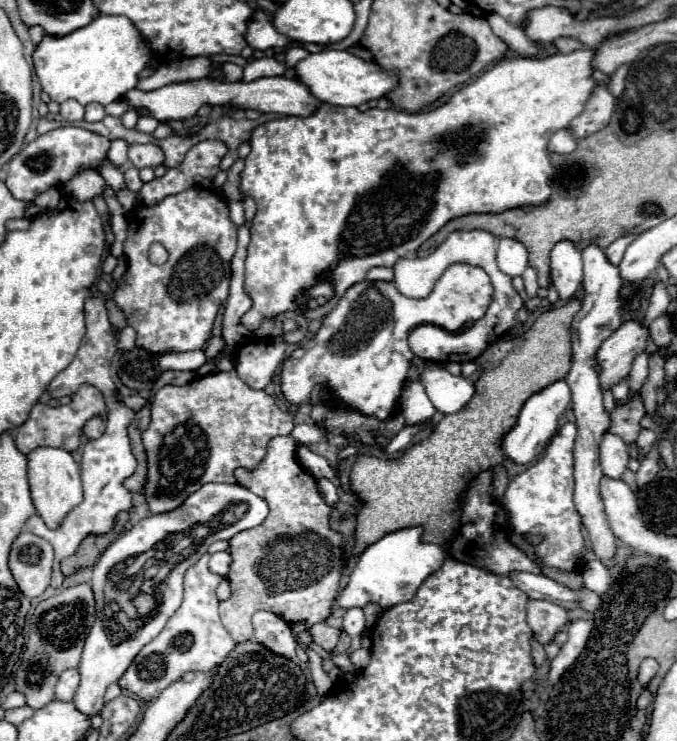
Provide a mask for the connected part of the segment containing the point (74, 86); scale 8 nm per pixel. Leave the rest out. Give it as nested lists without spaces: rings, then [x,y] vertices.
[[[98,15],[86,27],[80,27],[64,37],[44,35],[32,55],[42,91],[46,91],[56,103],[76,99],[82,105],[108,105],[120,99],[126,91],[136,87],[138,73],[150,63],[150,59],[152,55],[142,35],[126,17],[120,15]]]

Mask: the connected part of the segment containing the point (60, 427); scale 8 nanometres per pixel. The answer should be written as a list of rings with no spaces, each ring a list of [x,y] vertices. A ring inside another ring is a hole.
[[[82,385],[68,405],[48,407],[44,403],[36,403],[30,411],[28,421],[16,429],[16,447],[22,455],[28,455],[38,447],[58,447],[68,453],[74,453],[80,445],[84,423],[96,415],[106,415],[106,403],[102,393],[92,385]]]

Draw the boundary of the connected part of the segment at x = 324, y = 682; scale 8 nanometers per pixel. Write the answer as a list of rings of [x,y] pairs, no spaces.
[[[308,651],[308,657],[310,657],[308,663],[310,663],[311,677],[318,693],[322,695],[329,693],[334,686],[334,682],[323,670],[322,657],[315,651]]]

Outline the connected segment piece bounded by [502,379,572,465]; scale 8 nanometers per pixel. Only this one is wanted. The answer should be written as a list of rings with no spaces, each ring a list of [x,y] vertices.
[[[564,379],[554,381],[548,387],[544,387],[542,391],[534,393],[524,403],[516,427],[510,433],[506,433],[506,437],[502,439],[502,449],[504,449],[506,457],[510,457],[514,463],[524,465],[524,463],[530,463],[536,455],[540,455],[546,449],[548,441],[558,431],[558,421],[564,415],[564,411],[568,409],[570,401],[572,401],[572,393],[570,393],[570,387],[568,387],[568,383]]]

